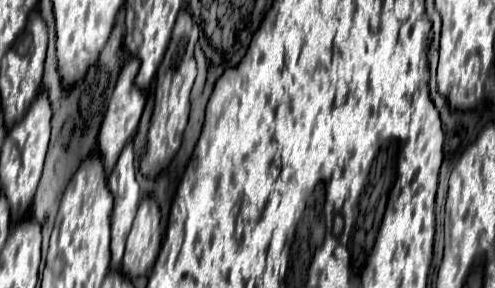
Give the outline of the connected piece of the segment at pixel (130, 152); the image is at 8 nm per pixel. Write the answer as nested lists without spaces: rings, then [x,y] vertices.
[[[132,139],[124,145],[114,171],[108,177],[108,189],[114,197],[112,209],[112,263],[110,269],[118,271],[122,267],[122,255],[126,237],[132,227],[132,219],[140,201],[140,187],[136,183],[136,167],[134,167],[134,145]]]

